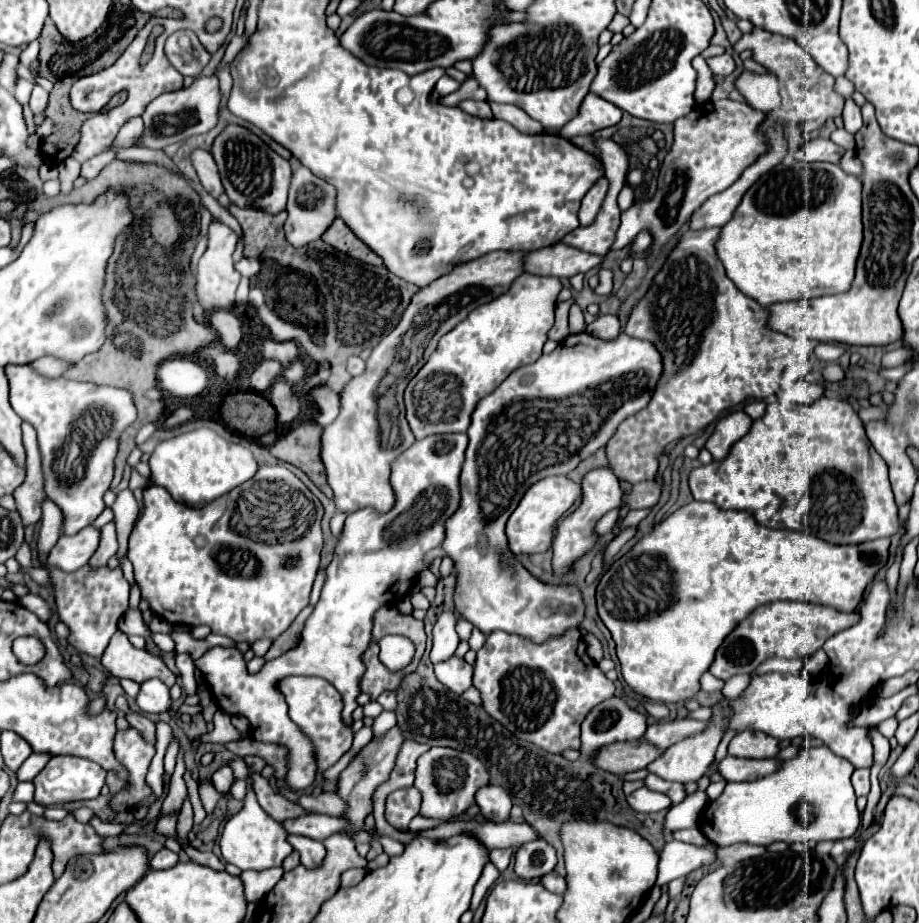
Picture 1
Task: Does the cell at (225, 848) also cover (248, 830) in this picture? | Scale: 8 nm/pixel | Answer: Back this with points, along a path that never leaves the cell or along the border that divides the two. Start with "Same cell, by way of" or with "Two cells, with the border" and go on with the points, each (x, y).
Same cell, by way of (226, 846)

